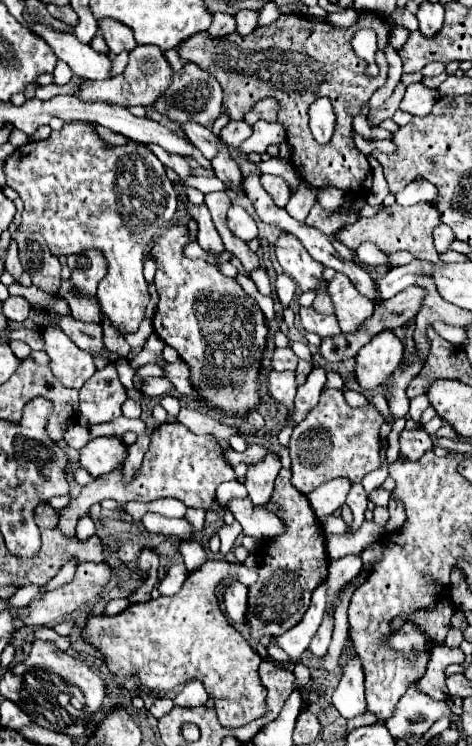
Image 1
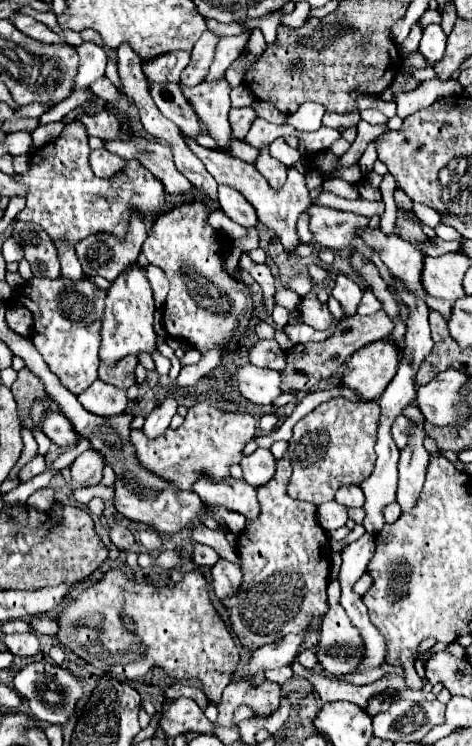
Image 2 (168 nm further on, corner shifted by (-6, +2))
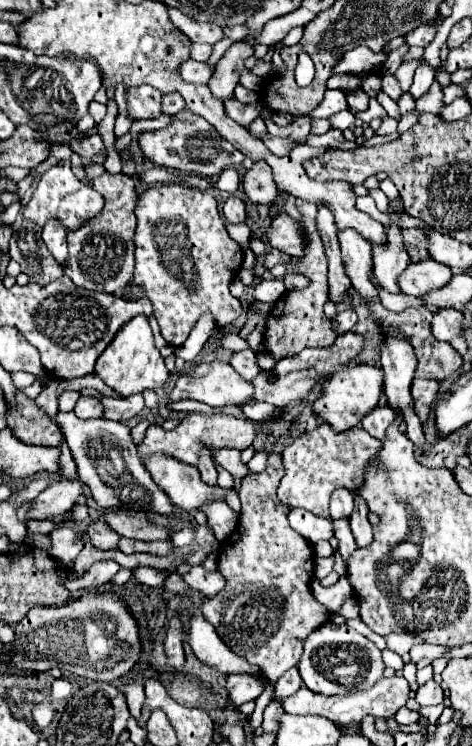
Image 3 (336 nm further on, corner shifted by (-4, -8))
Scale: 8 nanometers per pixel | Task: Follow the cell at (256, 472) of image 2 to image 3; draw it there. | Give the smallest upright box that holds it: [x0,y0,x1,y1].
[213,450,249,480]

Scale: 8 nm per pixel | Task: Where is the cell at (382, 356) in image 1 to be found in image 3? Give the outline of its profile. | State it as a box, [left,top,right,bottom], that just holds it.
[313,364,383,432]

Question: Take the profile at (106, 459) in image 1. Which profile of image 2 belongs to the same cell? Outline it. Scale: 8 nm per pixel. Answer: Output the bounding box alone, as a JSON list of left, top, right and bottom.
[69,448,105,486]

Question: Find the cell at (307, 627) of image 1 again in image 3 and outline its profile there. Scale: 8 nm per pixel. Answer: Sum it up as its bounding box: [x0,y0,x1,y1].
[227,674,263,706]

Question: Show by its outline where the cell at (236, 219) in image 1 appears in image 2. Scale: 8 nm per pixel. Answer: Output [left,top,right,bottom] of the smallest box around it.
[219,186,257,228]

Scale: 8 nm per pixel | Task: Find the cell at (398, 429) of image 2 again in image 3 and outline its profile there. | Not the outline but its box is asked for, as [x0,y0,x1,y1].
[359,404,393,438]

